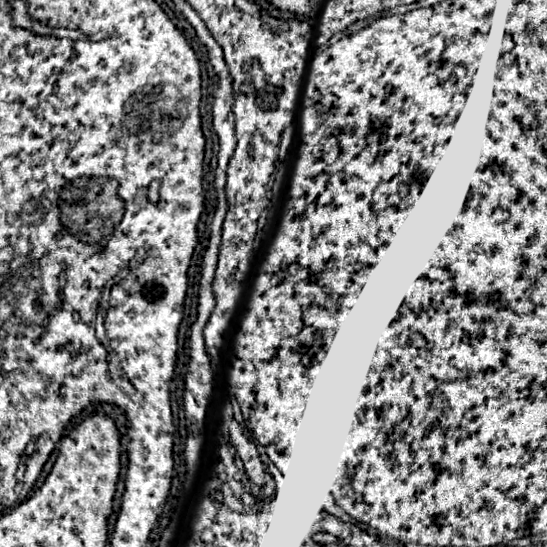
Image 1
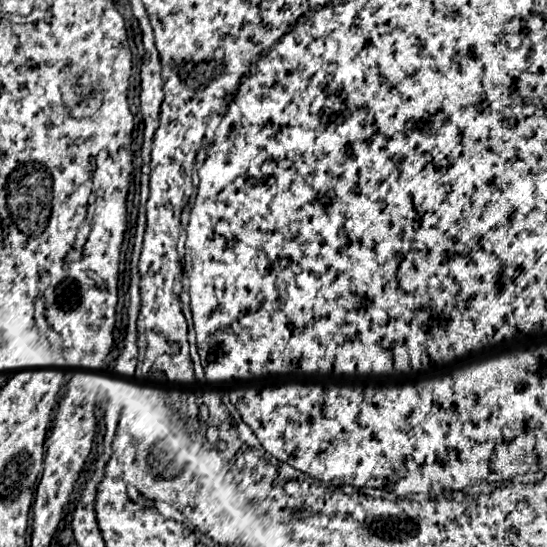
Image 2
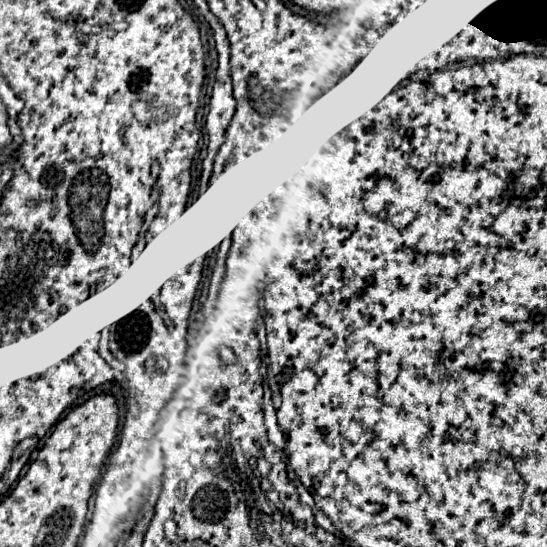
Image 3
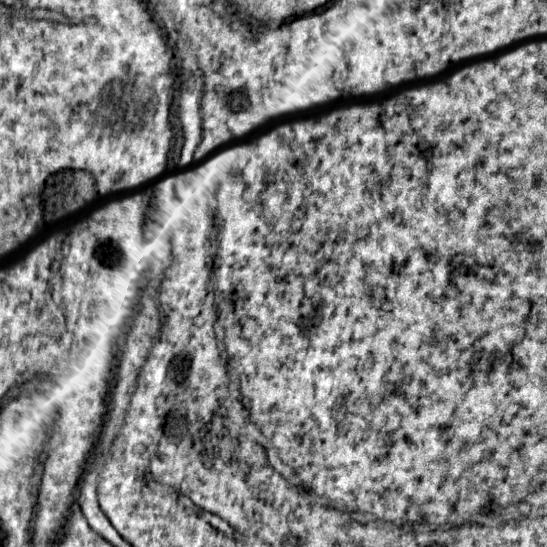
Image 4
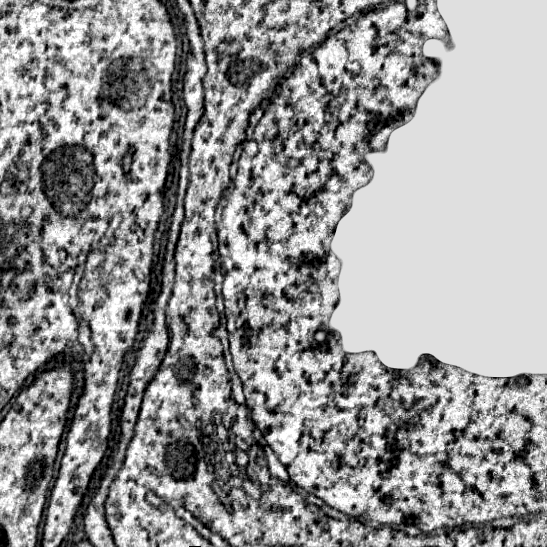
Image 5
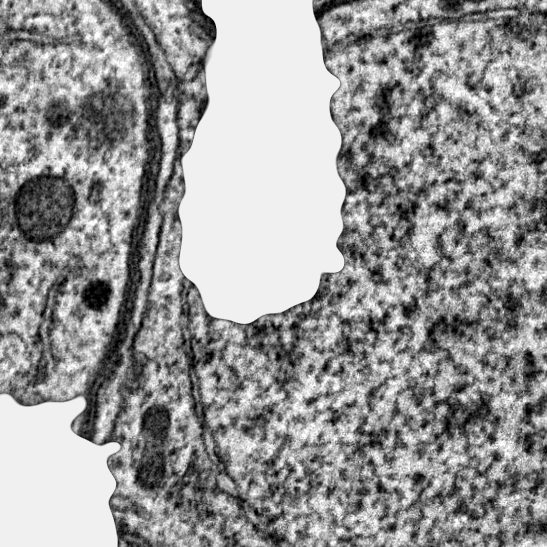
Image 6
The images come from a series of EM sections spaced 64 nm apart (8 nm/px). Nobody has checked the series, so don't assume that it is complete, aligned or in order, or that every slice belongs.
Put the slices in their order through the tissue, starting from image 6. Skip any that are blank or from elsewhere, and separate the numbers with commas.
6, 4, 1, 5, 2, 3

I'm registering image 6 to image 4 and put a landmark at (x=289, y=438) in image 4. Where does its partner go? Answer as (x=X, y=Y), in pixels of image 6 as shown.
(x=264, y=488)

